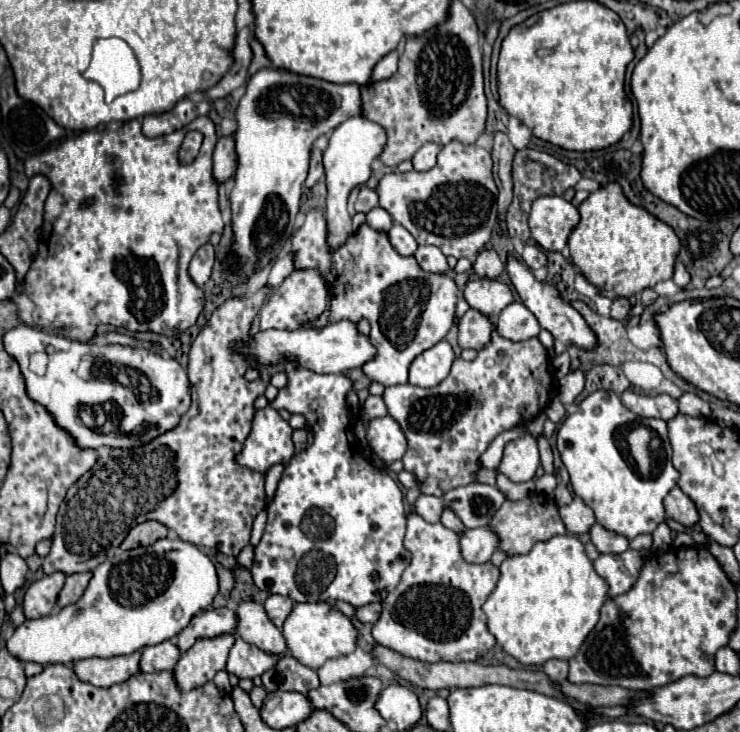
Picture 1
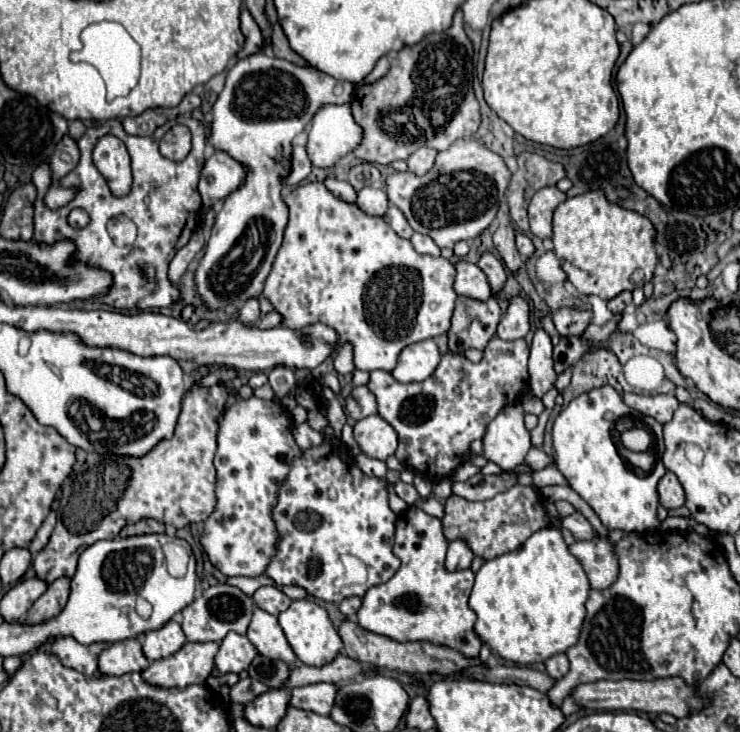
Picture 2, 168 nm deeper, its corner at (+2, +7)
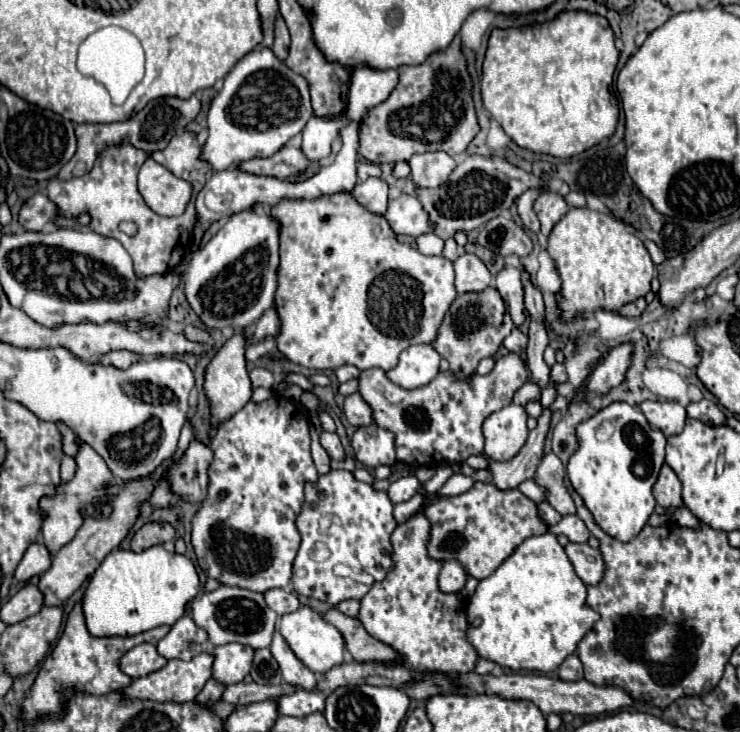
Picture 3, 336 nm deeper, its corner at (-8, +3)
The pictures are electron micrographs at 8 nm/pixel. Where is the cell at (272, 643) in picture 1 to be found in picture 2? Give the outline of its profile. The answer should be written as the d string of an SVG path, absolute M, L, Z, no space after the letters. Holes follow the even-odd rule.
M256 607L246 637L252 641L252 645L258 649L260 655L290 661L290 665L296 663L296 655L274 615Z

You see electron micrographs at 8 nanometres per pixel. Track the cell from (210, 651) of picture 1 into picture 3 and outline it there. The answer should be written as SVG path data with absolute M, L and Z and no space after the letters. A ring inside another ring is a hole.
M200 653L190 661L180 661L180 659L170 659L162 669L134 679L124 691L124 699L148 699L148 701L174 701L174 703L188 703L194 701L194 697L200 693L204 683L212 677L212 655L210 653Z

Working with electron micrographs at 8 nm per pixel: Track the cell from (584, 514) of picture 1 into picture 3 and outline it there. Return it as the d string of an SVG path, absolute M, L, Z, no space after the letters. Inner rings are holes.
M544 453L542 461L536 469L534 483L544 489L546 501L560 513L560 515L574 515L576 505L566 489L566 467L554 453Z

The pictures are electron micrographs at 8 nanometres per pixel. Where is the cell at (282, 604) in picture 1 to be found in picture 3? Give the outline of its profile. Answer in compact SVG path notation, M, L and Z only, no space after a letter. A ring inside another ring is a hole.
M270 589L264 593L264 599L268 603L268 607L272 611L276 611L280 617L284 613L292 613L300 607L300 601L298 601L298 595L292 593L292 591L286 591L286 589Z

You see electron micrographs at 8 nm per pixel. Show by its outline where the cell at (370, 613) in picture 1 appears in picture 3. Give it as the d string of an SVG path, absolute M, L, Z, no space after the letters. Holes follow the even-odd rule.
M346 599L346 601L340 601L336 605L344 615L348 617L358 617L358 609L360 609L360 603L356 599Z

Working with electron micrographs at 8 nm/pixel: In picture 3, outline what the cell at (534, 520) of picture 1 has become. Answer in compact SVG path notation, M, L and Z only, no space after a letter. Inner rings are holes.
M476 481L470 491L454 497L434 497L420 509L430 521L428 557L436 561L456 559L470 577L484 579L520 545L524 539L546 531L536 511L536 503L518 489L498 489L494 483Z

